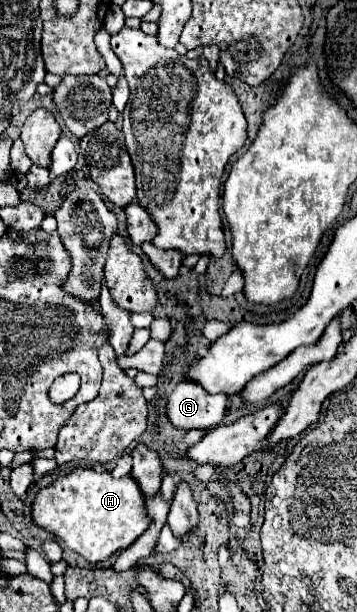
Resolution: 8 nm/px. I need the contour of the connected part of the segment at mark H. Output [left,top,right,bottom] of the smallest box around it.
[31,469,151,563]

